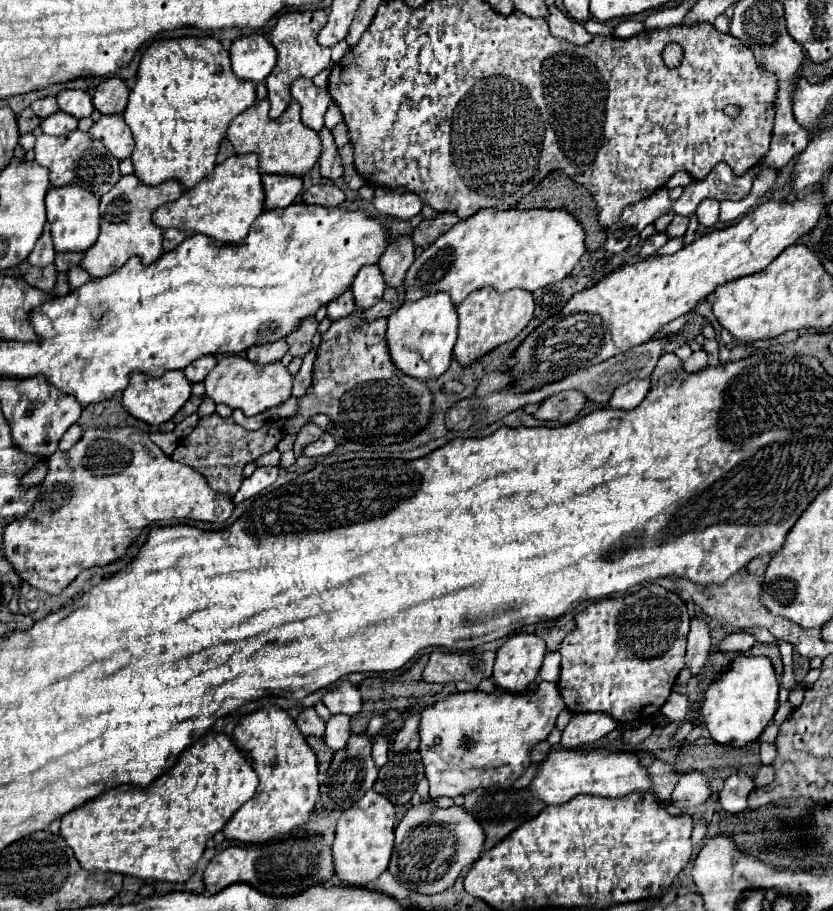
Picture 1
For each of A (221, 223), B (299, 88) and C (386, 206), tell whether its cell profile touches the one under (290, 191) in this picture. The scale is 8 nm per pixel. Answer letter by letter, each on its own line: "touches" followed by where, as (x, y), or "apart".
A: touches (263, 192)
B: apart
C: apart

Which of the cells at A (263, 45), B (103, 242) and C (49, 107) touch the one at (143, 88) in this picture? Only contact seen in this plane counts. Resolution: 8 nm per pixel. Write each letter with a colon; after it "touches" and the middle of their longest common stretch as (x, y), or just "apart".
A: touches (235, 74)
B: touches (160, 182)
C: apart

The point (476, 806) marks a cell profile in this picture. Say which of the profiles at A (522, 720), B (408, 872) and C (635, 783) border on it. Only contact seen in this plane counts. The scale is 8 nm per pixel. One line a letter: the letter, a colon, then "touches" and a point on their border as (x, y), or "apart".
A: touches (487, 787)
B: touches (477, 822)
C: touches (536, 796)

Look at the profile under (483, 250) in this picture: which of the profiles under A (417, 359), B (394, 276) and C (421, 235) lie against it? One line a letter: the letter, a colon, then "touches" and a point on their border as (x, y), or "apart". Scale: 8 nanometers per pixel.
A: touches (434, 293)
B: touches (406, 273)
C: touches (442, 234)

